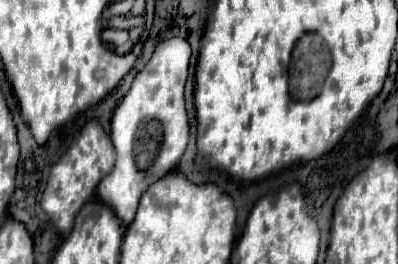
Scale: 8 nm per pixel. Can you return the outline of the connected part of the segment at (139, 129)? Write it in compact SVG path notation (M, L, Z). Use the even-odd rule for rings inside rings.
M171 37L171 39L165 39L163 43L159 43L153 57L151 57L151 61L135 77L135 81L131 85L131 91L123 97L123 101L119 103L119 107L113 113L111 141L113 141L117 159L115 159L113 173L109 173L99 183L97 195L105 205L109 205L117 213L117 217L119 217L119 221L123 225L129 225L133 221L139 199L145 193L145 189L153 181L161 179L165 173L171 173L177 167L181 155L185 153L187 139L189 139L189 123L187 123L187 111L185 111L183 93L185 93L185 81L187 81L187 71L189 71L189 57L191 57L191 45L181 37Z

